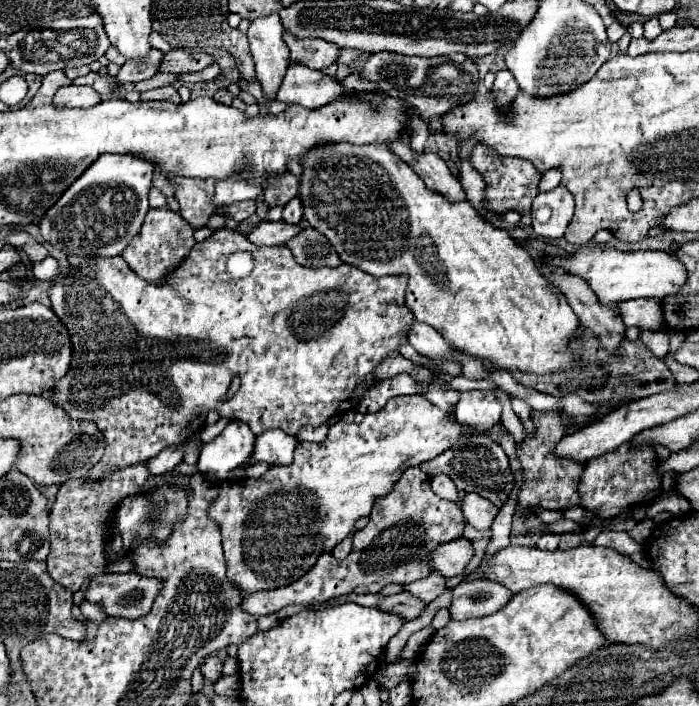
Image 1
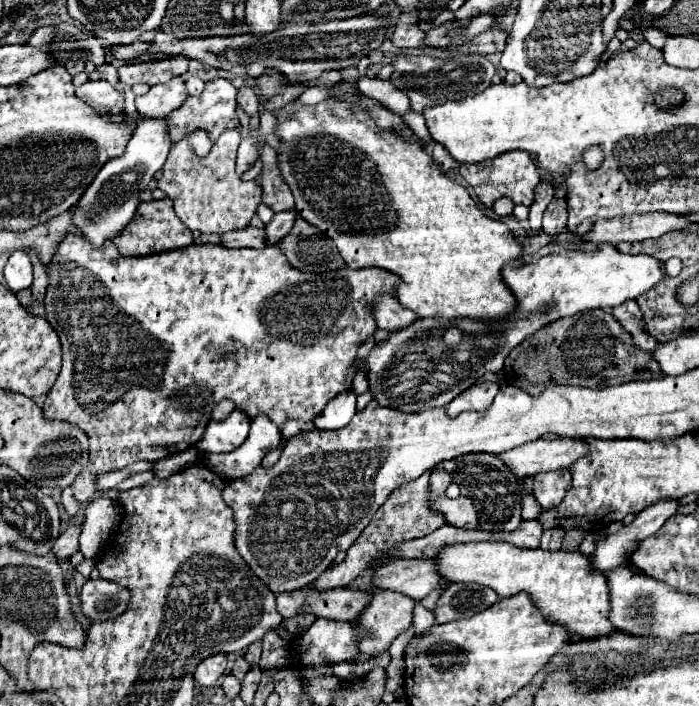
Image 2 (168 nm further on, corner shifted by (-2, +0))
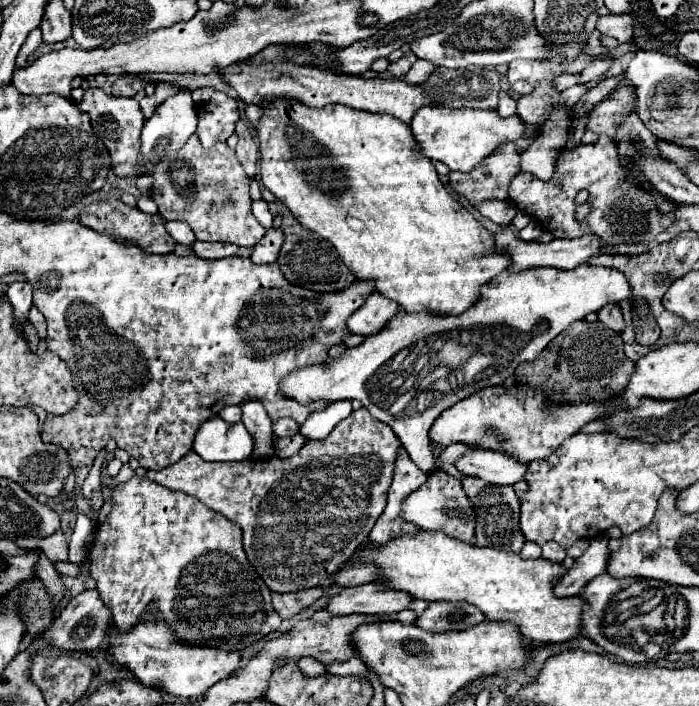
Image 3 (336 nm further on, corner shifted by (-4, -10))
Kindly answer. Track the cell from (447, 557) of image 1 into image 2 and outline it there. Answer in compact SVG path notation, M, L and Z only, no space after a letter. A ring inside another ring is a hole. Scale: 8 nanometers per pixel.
M396 559L374 573L374 587L398 591L420 601L440 579L436 559Z

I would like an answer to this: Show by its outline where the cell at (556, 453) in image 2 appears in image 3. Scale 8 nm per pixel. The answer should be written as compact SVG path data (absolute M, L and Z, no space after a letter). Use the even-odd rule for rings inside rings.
M484 449L466 451L466 453L468 455L462 455L462 459L458 459L456 465L456 469L462 475L480 477L492 485L514 485L526 475L528 465L518 463L510 455L498 451L484 451Z

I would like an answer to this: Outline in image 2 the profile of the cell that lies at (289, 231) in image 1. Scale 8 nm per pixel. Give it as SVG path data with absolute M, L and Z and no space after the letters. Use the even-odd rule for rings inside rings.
M246 227L238 231L228 231L222 235L222 245L226 247L250 247L266 249L270 243L264 239L264 227Z

